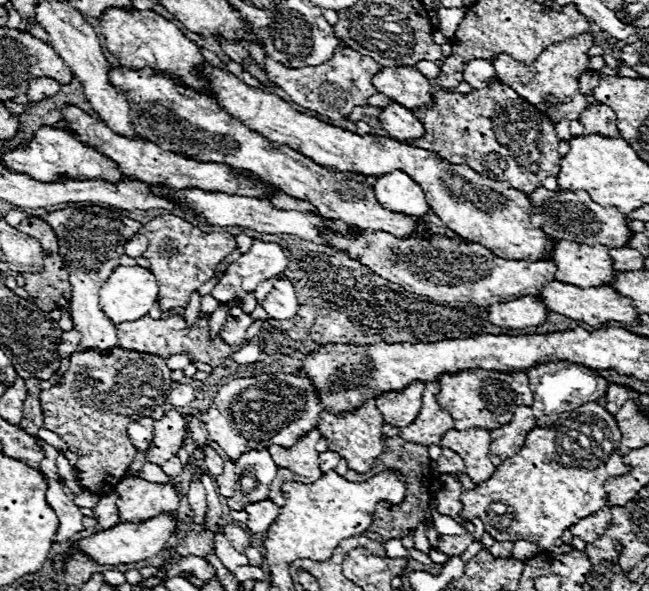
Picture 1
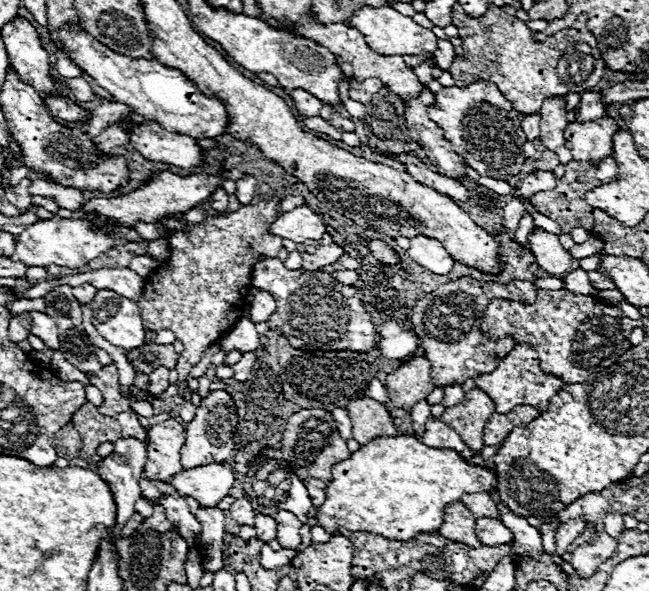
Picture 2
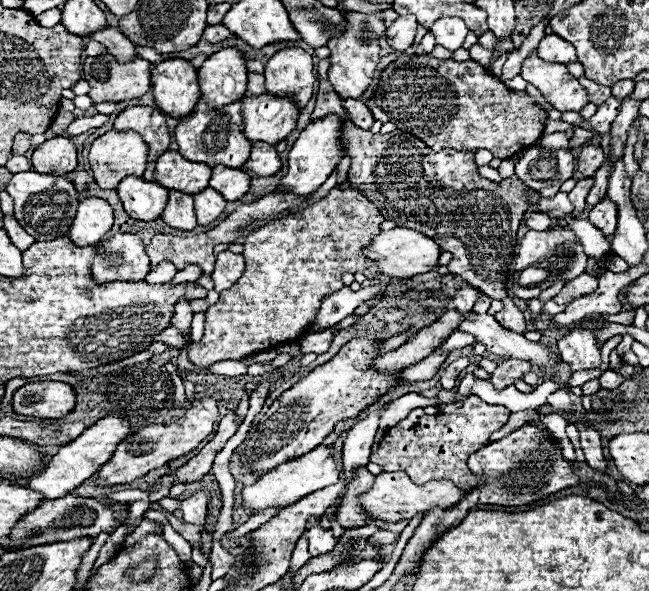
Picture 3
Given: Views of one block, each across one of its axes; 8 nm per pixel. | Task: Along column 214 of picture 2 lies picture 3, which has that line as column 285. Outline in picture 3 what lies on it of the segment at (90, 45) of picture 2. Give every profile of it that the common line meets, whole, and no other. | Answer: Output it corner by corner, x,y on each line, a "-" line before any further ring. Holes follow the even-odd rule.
268,94
242,98
244,136
250,142
278,144
294,128
298,108
288,98
274,98

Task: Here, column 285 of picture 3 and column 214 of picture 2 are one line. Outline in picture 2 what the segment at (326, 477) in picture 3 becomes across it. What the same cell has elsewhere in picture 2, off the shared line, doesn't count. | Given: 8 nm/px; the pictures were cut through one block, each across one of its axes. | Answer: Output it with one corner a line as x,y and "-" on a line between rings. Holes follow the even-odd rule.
208,464
190,470
182,470
168,480
178,494
192,496
202,508
214,508
234,486
234,472
224,464

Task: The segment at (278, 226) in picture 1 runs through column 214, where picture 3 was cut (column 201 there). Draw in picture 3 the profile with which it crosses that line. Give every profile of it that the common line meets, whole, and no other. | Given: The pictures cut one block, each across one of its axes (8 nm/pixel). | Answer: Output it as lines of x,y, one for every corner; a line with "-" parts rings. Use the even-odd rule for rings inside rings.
202,190
194,194
194,210
196,210
196,220
198,226
206,226
212,220
216,220
226,206
226,200
216,192
216,190

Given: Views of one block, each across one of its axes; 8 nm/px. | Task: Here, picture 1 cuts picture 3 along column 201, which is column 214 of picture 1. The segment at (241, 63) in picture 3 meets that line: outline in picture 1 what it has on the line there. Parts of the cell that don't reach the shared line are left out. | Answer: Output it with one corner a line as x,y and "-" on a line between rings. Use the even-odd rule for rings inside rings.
210,64
204,68
204,76
210,80
218,104
234,118
242,120
244,126
270,138
270,142
278,142
280,146
290,146
300,154
306,154
320,166
342,172
360,172
364,176
388,174
390,170
402,170
418,182
426,194
426,202
432,212
458,236
480,242
490,248
492,254
506,260
548,260
554,252
556,240
548,236
540,226
530,222
530,216
536,212
528,194
510,186
510,182
498,182
480,176
462,164
444,162
438,154
430,150
422,150
416,146
408,146
394,138
384,136
360,136
350,130
330,126
314,116
302,114
294,110
282,98
246,86
230,72
222,72

